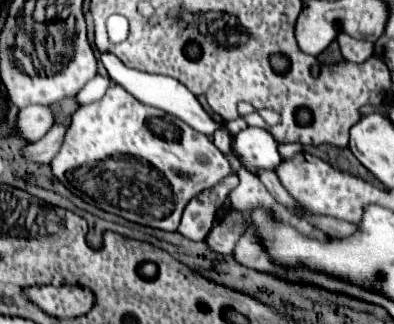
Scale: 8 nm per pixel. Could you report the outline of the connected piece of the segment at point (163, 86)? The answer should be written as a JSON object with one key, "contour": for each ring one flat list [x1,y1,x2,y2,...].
{"contour":[[100,54,100,60,104,62,110,78,116,84,124,86,136,100,140,100,140,102,144,102,148,106,160,108,160,110,164,110,164,112,168,112,168,114,184,120,188,126,196,128,198,132,202,132,206,136,212,136,216,132,216,122,212,122,212,118,206,114,206,110,196,100,196,96,184,84,180,84,178,80,174,80,170,76,156,76,156,74,148,74,148,72,136,72,136,70,124,66,120,60,116,60,114,54]]}

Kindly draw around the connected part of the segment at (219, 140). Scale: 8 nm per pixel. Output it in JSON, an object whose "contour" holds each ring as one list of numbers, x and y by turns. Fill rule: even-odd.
{"contour":[[218,130,218,132,214,134,214,144,216,144,216,148,218,148,220,152,224,152,224,154,228,154,228,152,232,150,232,140,230,140,228,132,224,132,224,130]]}

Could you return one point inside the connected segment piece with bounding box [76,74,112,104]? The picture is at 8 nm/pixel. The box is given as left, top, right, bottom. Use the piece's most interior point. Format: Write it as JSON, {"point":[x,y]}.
{"point":[96,88]}

